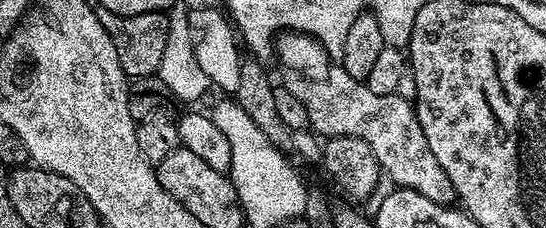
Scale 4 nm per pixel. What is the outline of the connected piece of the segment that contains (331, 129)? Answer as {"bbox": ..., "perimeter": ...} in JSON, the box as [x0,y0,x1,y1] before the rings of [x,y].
{"bbox":[281,72,455,204],"perimeter":[[[286,72],[282,75],[281,85],[304,108],[308,108],[309,129],[322,134],[323,139],[336,136],[356,136],[363,138],[376,152],[376,160],[382,166],[382,173],[387,179],[394,181],[395,187],[403,190],[415,190],[420,196],[428,196],[428,200],[450,204],[455,201],[454,189],[440,168],[440,160],[432,156],[426,143],[424,132],[418,123],[418,111],[415,103],[401,98],[401,93],[377,94],[372,92],[365,81],[353,78],[342,72],[342,90],[318,90],[318,86],[310,86],[310,82],[302,82],[302,75]]]}

